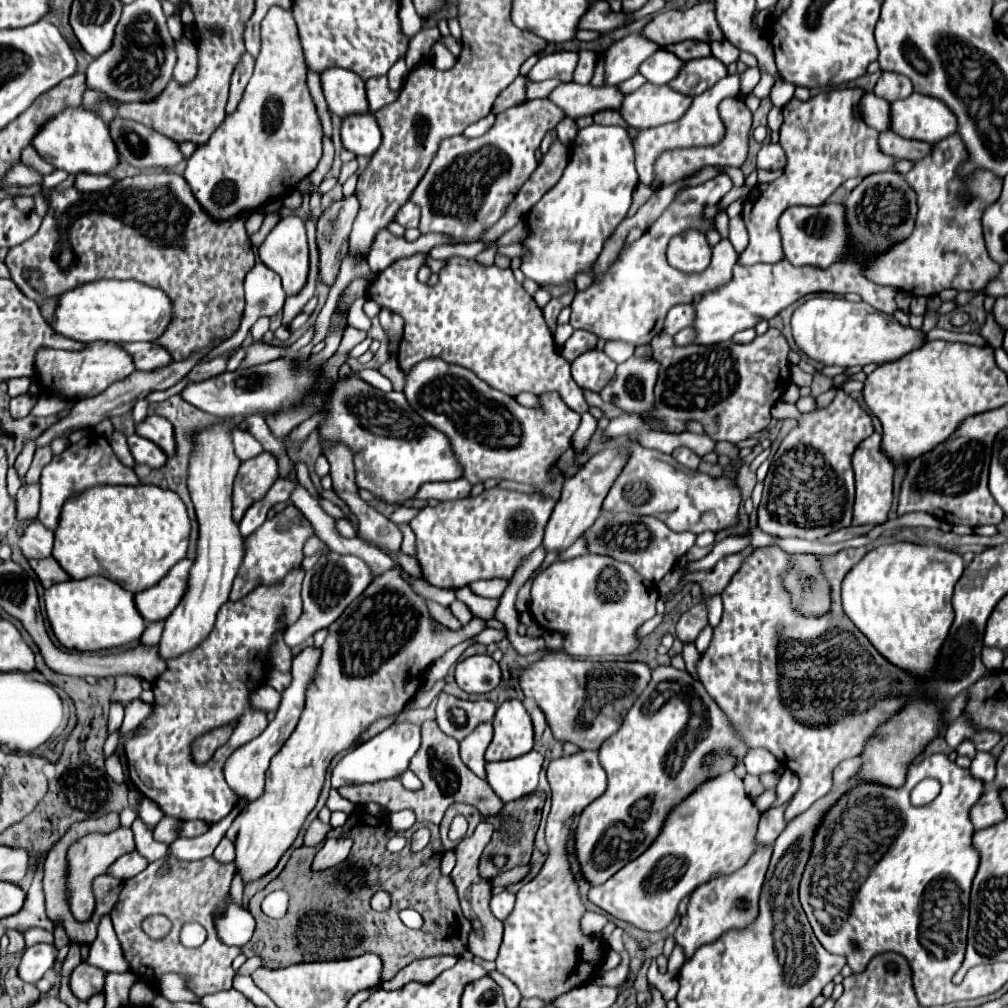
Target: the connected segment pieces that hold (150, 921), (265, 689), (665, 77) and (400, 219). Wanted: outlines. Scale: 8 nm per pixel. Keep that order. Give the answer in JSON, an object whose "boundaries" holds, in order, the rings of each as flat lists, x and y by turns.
{"boundaries":[[[150,916,150,918,146,918,142,928,150,938,158,940,170,932,170,920,166,916]],[[268,684,258,686,250,696,250,706,260,708,264,712,272,712,272,710,276,712,278,704,280,704,280,694,274,688,270,688]],[[658,48,646,62,642,62,638,72,650,84,670,84,670,78,676,78,682,66,684,66,684,60,680,60,676,54,664,48]],[[406,202,406,206,402,206,402,210,398,210,398,214,396,214,396,222,404,228,418,228,420,217,420,208,412,202]]]}

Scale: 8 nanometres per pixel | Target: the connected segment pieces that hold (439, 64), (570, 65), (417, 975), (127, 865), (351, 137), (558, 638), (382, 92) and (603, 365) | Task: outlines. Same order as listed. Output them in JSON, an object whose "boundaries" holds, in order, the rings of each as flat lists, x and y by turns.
{"boundaries":[[[434,44,434,48,432,48,432,64,436,66,436,68,440,68,440,70,446,70,446,68,450,68,452,64,454,64,454,60,456,60,456,56,454,54,450,54,442,44]],[[554,52,554,54,542,56,536,62,536,66,528,72,528,80,542,82,542,80,556,78,556,80,560,80,564,84,572,82,576,62,578,62,576,52]],[[434,956,434,958,426,958,426,960,416,960,412,964,408,964,406,968,402,968,392,980,384,982,382,988,384,990,398,990,404,984,416,980,422,984,432,982,438,974,442,974,444,970,452,968,458,960,454,956]],[[132,850,130,854,124,854,122,858,118,858,110,870,108,870,108,876,114,876,114,878,122,878,122,880,128,880,136,874,140,874,144,868,148,866,148,860,144,856,138,854,138,850]],[[356,114,342,120,342,144,356,156,372,156,380,146,380,128,372,114]],[[544,632,542,634,544,636,544,640,546,640,546,648,548,650,562,650,562,644,564,644,564,638,562,638,562,634,558,634,558,632]],[[378,76,366,82,366,92,368,92,368,102,370,102,370,112,380,110,382,106,394,102,396,92,388,88,388,78,386,76]],[[592,348,572,362,572,378,580,388,600,392,600,388,614,376,616,362,604,350]]]}

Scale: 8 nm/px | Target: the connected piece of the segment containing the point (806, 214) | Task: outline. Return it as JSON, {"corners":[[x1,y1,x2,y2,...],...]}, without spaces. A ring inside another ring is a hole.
{"corners":[[822,204,816,208,810,206,790,206,778,220,782,250,784,256,794,266,818,266,828,268,830,262,838,262,848,246,846,224,844,224,844,206,842,204]]}

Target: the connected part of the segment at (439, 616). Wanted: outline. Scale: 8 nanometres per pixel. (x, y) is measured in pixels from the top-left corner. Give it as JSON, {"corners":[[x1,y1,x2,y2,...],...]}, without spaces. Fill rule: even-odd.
{"corners":[[426,600,426,602,432,617,443,626,451,630,458,630,462,627,462,624,454,617,449,607,444,607,431,600]]}

